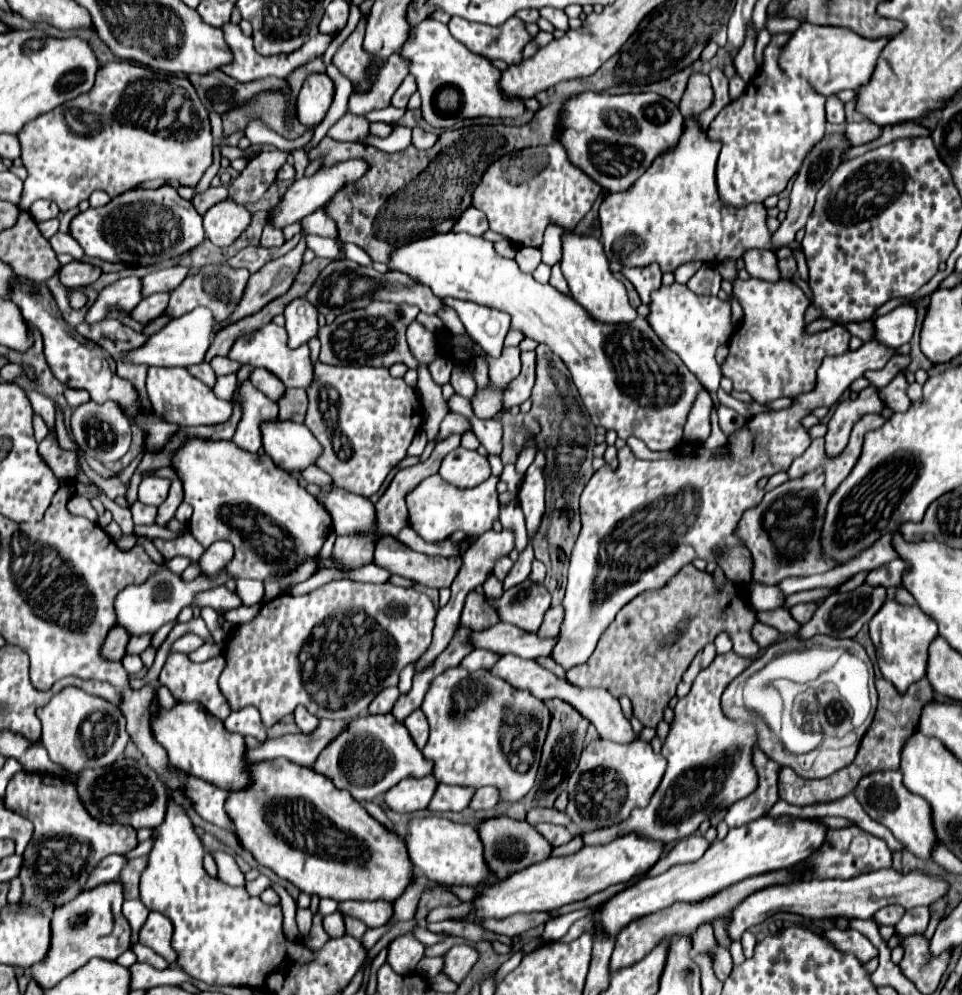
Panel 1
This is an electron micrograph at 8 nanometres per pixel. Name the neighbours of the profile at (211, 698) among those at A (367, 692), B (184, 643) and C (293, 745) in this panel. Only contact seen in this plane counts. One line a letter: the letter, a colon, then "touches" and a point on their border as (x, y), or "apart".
A: touches (219, 684)
B: touches (179, 652)
C: apart

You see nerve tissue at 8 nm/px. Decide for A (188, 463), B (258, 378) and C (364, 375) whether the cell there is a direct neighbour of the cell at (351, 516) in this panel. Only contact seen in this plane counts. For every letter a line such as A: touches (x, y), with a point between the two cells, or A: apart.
A: touches (324, 508)
B: apart
C: touches (349, 492)

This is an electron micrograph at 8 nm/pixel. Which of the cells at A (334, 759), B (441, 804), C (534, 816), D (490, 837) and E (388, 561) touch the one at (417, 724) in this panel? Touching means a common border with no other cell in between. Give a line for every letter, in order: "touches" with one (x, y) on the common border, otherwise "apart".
A: touches (411, 737)
B: apart
C: apart
D: apart
E: apart

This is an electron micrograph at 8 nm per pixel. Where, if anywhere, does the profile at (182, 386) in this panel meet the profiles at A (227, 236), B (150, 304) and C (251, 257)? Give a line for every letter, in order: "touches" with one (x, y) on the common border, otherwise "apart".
A: apart
B: apart
C: apart

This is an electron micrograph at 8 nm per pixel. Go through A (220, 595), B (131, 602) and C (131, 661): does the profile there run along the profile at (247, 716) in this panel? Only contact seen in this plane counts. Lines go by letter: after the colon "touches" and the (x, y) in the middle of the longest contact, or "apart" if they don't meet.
A: apart
B: apart
C: apart

